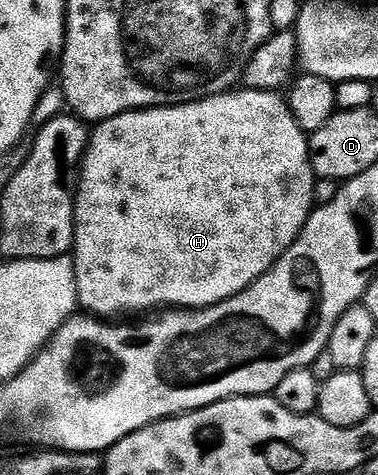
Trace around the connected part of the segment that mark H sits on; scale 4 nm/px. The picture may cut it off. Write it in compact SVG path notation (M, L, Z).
M230 90L219 96L208 96L206 100L193 100L190 104L124 112L110 120L101 120L92 129L75 189L75 242L71 253L77 275L77 299L86 313L98 318L117 318L120 312L141 312L160 304L173 304L169 306L177 310L209 308L251 286L292 246L315 207L315 173L309 160L306 133L293 121L288 103L279 97L277 92Z

